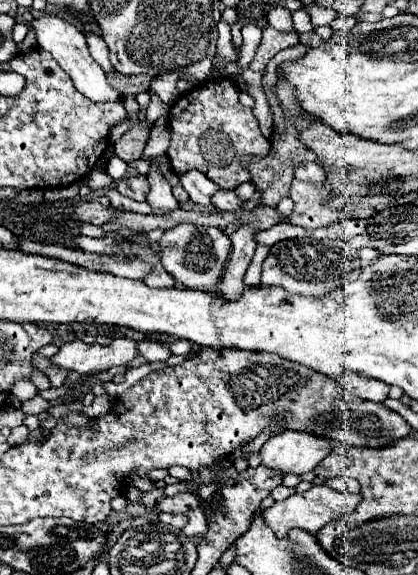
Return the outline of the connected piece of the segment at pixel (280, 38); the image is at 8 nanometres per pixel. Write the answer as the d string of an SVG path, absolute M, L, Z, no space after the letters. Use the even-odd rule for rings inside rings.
M266 25L262 29L262 41L258 45L258 51L252 59L252 71L262 71L266 67L266 63L282 49L298 45L300 37L298 33L276 33L276 29L272 29L270 25Z

